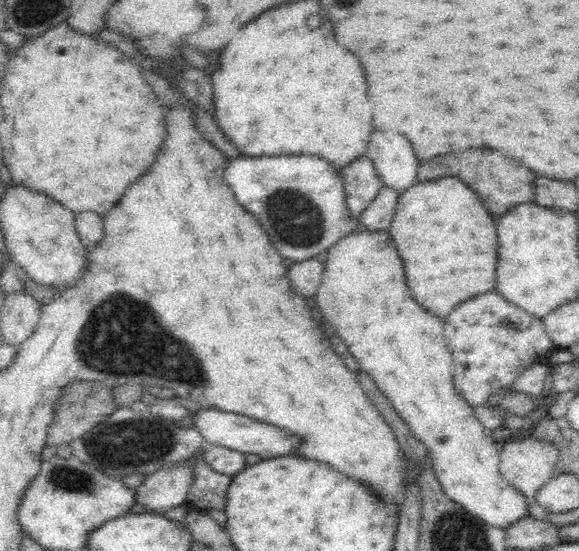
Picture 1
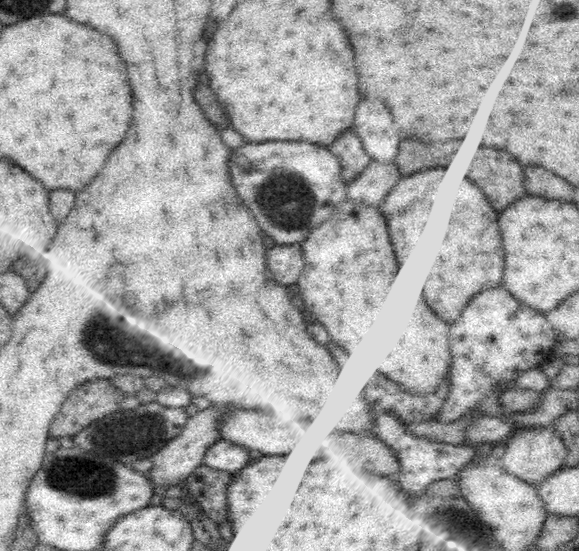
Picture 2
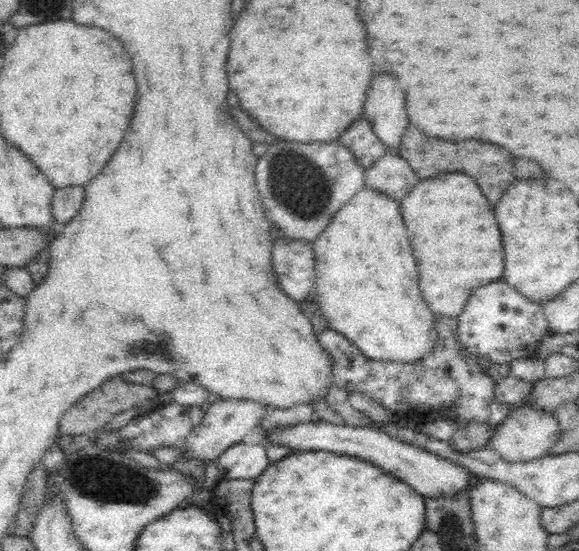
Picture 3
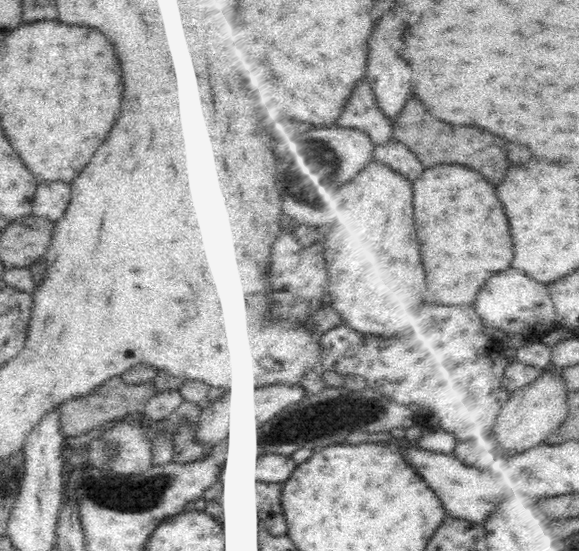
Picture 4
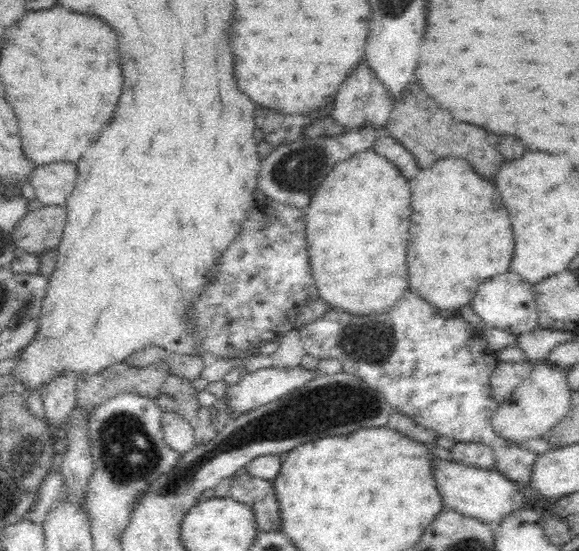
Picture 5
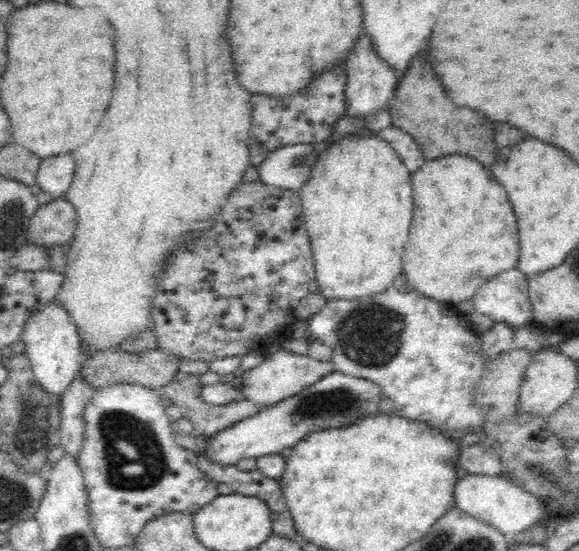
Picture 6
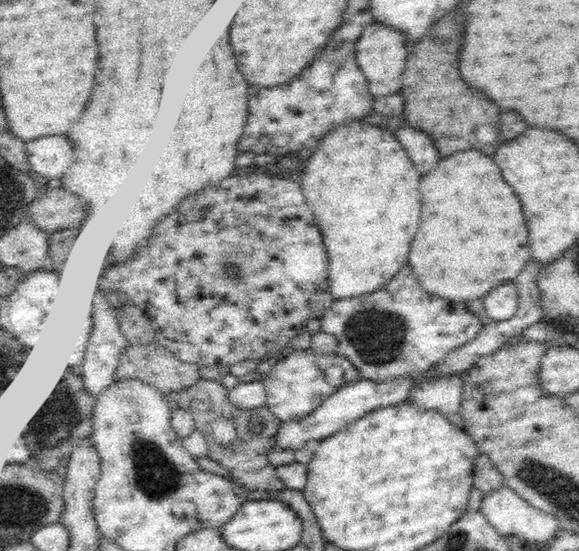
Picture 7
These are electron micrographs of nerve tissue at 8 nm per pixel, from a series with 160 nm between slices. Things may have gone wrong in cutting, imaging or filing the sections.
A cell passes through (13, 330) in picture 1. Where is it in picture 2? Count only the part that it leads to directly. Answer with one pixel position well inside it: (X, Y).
(11, 290)

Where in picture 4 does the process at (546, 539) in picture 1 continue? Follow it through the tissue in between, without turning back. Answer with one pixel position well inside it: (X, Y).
(570, 506)

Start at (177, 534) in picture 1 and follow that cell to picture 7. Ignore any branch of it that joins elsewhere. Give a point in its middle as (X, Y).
(264, 526)

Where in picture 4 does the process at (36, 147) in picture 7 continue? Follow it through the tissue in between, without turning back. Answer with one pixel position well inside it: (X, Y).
(52, 200)

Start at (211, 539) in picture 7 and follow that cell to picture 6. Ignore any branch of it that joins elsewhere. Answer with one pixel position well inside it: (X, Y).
(169, 537)

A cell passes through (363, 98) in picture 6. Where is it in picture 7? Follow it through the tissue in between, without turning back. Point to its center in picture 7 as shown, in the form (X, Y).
(380, 51)

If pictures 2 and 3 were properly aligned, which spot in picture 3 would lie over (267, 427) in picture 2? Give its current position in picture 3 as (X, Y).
(273, 431)

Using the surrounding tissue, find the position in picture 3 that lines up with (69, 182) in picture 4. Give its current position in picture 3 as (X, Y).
(77, 175)

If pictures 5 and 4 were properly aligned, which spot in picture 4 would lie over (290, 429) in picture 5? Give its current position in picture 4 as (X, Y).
(306, 432)

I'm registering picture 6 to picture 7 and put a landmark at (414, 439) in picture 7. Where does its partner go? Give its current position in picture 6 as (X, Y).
(402, 432)

